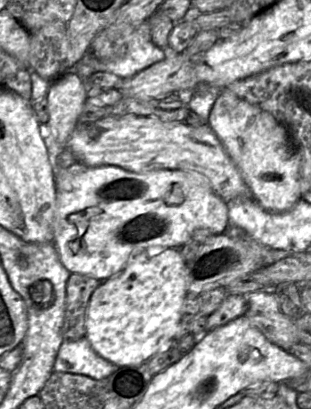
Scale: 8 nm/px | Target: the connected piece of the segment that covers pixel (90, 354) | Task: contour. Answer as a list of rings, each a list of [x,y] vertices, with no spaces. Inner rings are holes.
[[[86,337],[76,341],[64,340],[56,355],[54,372],[85,375],[101,380],[118,368],[117,365],[101,357]]]

